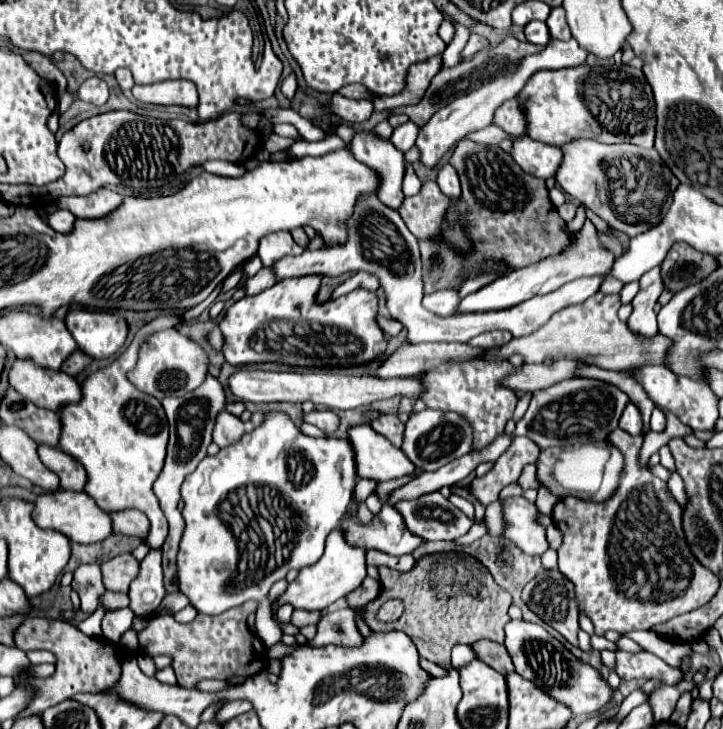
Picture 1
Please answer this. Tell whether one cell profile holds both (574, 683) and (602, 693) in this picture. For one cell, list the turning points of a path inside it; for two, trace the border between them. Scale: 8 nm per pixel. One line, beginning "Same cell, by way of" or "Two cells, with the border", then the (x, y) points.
Same cell, by way of (592, 682)

